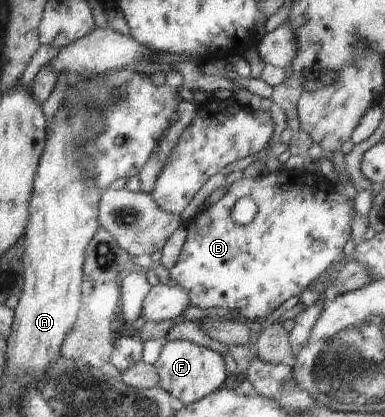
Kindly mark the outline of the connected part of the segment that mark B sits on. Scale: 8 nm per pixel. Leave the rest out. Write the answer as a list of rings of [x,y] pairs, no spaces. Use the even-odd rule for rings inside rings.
[[[288,171],[279,173],[268,173],[266,172],[263,176],[258,178],[241,178],[229,188],[229,192],[214,206],[204,208],[193,220],[185,223],[186,228],[189,231],[188,239],[182,248],[181,262],[172,268],[171,275],[178,283],[176,286],[164,286],[163,284],[155,286],[153,292],[144,305],[144,318],[149,321],[169,321],[178,320],[185,312],[189,306],[200,307],[200,308],[215,308],[223,307],[225,309],[230,309],[231,312],[239,312],[239,314],[246,319],[265,319],[265,316],[271,314],[276,309],[286,301],[291,301],[292,299],[298,299],[300,295],[314,282],[319,276],[322,275],[331,264],[333,265],[343,256],[343,249],[352,238],[352,222],[355,217],[357,217],[357,212],[354,210],[354,205],[352,204],[352,199],[349,199],[346,195],[343,195],[335,190],[335,186],[331,180],[326,179],[320,174],[313,174],[301,171]],[[241,198],[251,198],[255,204],[257,204],[257,215],[253,218],[250,224],[241,226],[233,220],[233,210],[237,206],[237,202]]]

